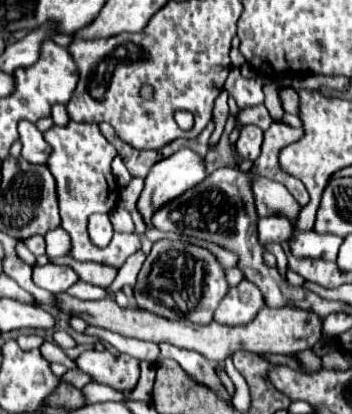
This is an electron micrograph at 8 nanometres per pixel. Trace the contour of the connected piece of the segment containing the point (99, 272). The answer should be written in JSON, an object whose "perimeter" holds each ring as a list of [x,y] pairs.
{"perimeter":[[[50,258],[50,262],[57,265],[71,266],[75,270],[75,274],[83,280],[83,282],[89,282],[93,286],[101,286],[101,288],[107,288],[115,276],[117,276],[117,270],[115,268],[107,268],[105,264],[93,264],[93,262],[79,262],[79,260],[73,260],[73,258]]]}

